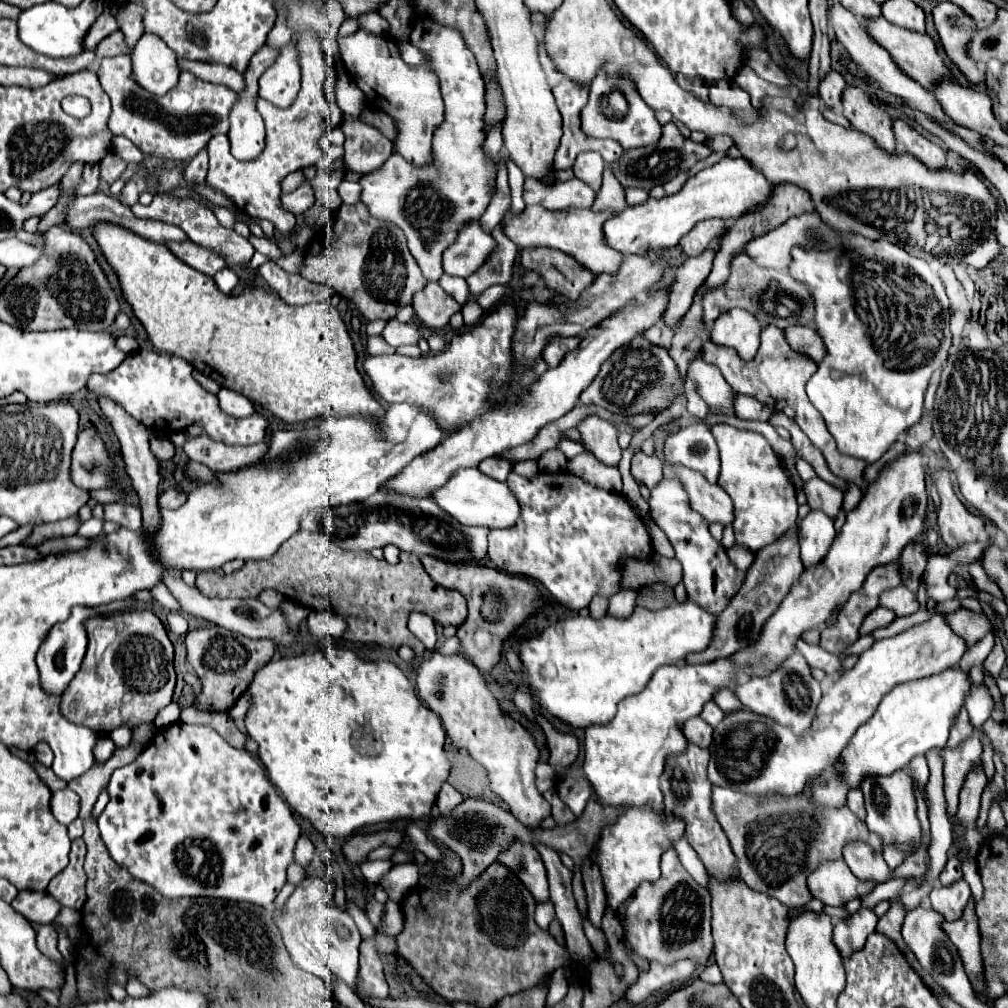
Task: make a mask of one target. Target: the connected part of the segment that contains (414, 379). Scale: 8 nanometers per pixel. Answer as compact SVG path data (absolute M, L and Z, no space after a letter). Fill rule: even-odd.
M507 303L507 307L499 307L499 311L491 311L485 315L483 323L467 329L461 335L455 335L449 349L437 355L421 355L417 359L401 357L401 355L368 356L363 361L363 369L371 379L373 389L387 403L419 403L419 407L427 407L427 411L435 411L439 415L439 423L443 423L443 431L453 425L467 425L475 415L483 415L491 411L491 407L483 407L483 395L491 391L489 383L495 379L507 379L507 363L511 363L511 331L515 327L517 311ZM445 371L451 375L447 383L437 379L437 373Z

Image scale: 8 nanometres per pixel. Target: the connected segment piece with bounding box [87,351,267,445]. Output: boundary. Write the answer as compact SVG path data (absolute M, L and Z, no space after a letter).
M135 351L129 353L127 359L115 371L107 375L91 375L87 389L95 395L111 395L123 409L135 417L139 423L147 425L156 431L167 428L171 432L185 431L193 423L201 423L205 433L213 439L231 445L251 445L265 441L267 419L259 413L253 413L245 419L227 417L219 409L217 396L205 391L191 375L191 365L179 357L155 353L155 351Z

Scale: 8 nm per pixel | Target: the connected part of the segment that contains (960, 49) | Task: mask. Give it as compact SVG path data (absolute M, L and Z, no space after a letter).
M947 1L935 5L933 23L951 63L965 75L969 85L977 85L985 73L973 59L967 59L967 43L975 31L975 23L971 23L971 19L967 19L959 7Z

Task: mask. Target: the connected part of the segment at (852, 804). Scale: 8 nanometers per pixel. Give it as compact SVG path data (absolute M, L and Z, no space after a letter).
M853 791L851 795L847 795L847 807L849 807L861 821L865 821L865 807L863 807L863 793L861 793L861 791Z

